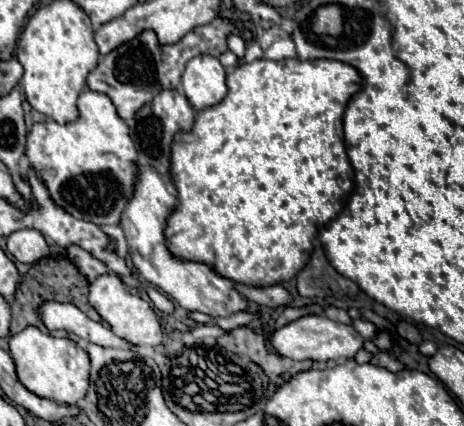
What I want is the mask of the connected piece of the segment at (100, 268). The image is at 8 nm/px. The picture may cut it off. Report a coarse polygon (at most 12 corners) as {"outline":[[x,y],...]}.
{"outline":[[76,244],[68,246],[68,260],[94,282],[114,274],[102,260]]}

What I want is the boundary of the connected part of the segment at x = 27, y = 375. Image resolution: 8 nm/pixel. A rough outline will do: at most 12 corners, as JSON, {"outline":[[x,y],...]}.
{"outline":[[38,328],[10,336],[18,380],[74,406],[88,390],[88,354]]}

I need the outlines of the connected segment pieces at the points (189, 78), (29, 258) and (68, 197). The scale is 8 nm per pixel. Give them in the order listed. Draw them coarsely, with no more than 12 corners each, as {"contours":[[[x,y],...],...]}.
{"contours":[[[208,54],[192,58],[182,92],[194,110],[228,92],[226,70]],[[26,228],[8,236],[8,252],[22,264],[48,256],[46,238]],[[82,92],[26,156],[56,206],[118,224],[136,148],[114,104]]]}

